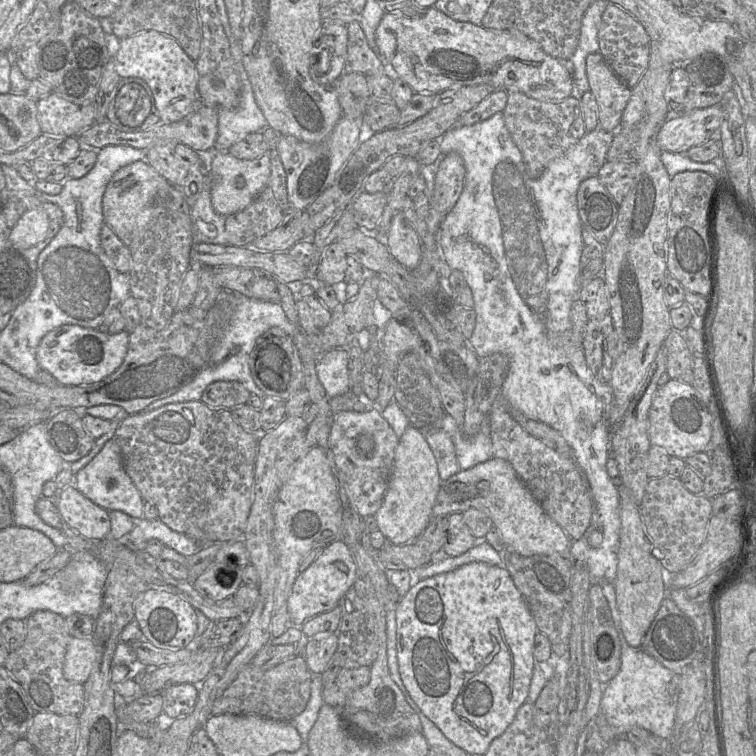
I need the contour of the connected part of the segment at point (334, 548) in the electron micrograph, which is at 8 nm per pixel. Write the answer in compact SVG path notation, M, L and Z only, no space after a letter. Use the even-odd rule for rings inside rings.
M337 539L325 546L316 560L295 580L287 602L290 626L300 627L310 618L335 608L346 592L353 588L356 574L356 564L344 541Z

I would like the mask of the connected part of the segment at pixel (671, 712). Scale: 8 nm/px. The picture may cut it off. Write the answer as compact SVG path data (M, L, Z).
M618 633L622 652L618 674L604 685L600 713L607 722L624 736L635 726L639 726L656 737L672 741L681 676L664 667L641 648L633 648L624 636Z

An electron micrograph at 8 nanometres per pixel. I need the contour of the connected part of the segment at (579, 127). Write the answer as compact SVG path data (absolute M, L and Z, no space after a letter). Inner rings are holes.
M507 89L503 115L512 140L522 153L526 172L531 179L540 178L553 160L564 156L587 133L578 94L559 101L543 102L518 90Z

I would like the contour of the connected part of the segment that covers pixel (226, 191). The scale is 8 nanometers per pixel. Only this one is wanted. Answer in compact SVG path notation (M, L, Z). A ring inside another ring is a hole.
M270 150L254 160L242 160L228 151L219 151L212 160L210 176L212 179L211 202L214 210L223 216L244 210L260 191L267 186L271 172Z

